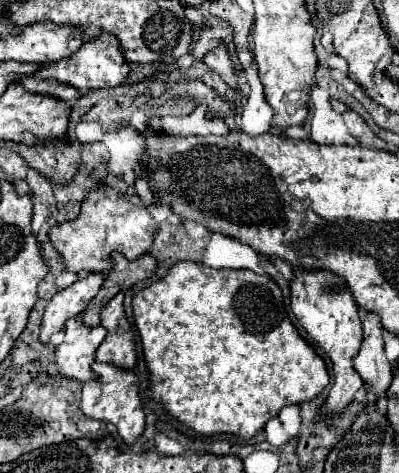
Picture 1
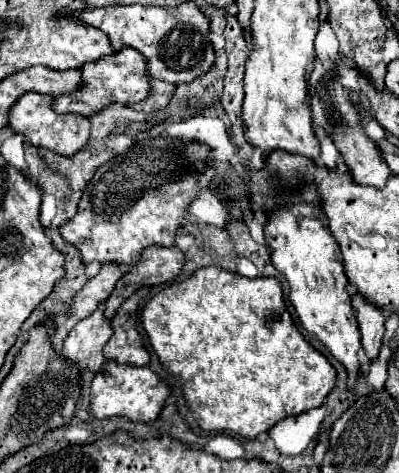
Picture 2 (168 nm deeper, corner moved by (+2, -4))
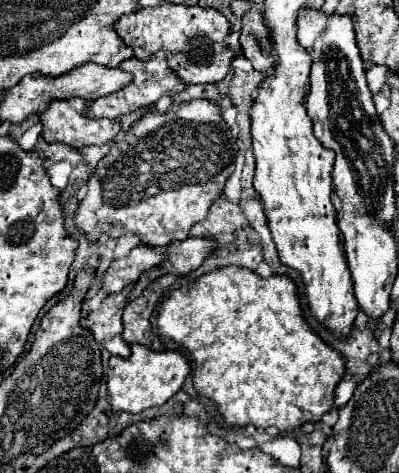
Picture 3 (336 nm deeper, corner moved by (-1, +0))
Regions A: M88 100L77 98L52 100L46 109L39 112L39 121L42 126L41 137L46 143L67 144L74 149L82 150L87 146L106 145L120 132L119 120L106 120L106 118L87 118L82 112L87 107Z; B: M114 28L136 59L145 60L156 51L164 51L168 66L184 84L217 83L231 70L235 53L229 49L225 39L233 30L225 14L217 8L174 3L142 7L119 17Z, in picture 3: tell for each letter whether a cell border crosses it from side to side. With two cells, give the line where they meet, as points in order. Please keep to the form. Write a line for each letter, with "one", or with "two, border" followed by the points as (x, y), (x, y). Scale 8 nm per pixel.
A: one
B: one

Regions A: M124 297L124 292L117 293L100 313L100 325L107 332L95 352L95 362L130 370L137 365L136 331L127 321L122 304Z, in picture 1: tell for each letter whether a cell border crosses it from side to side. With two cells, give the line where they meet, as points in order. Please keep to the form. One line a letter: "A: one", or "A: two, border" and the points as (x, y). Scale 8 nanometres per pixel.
A: one

